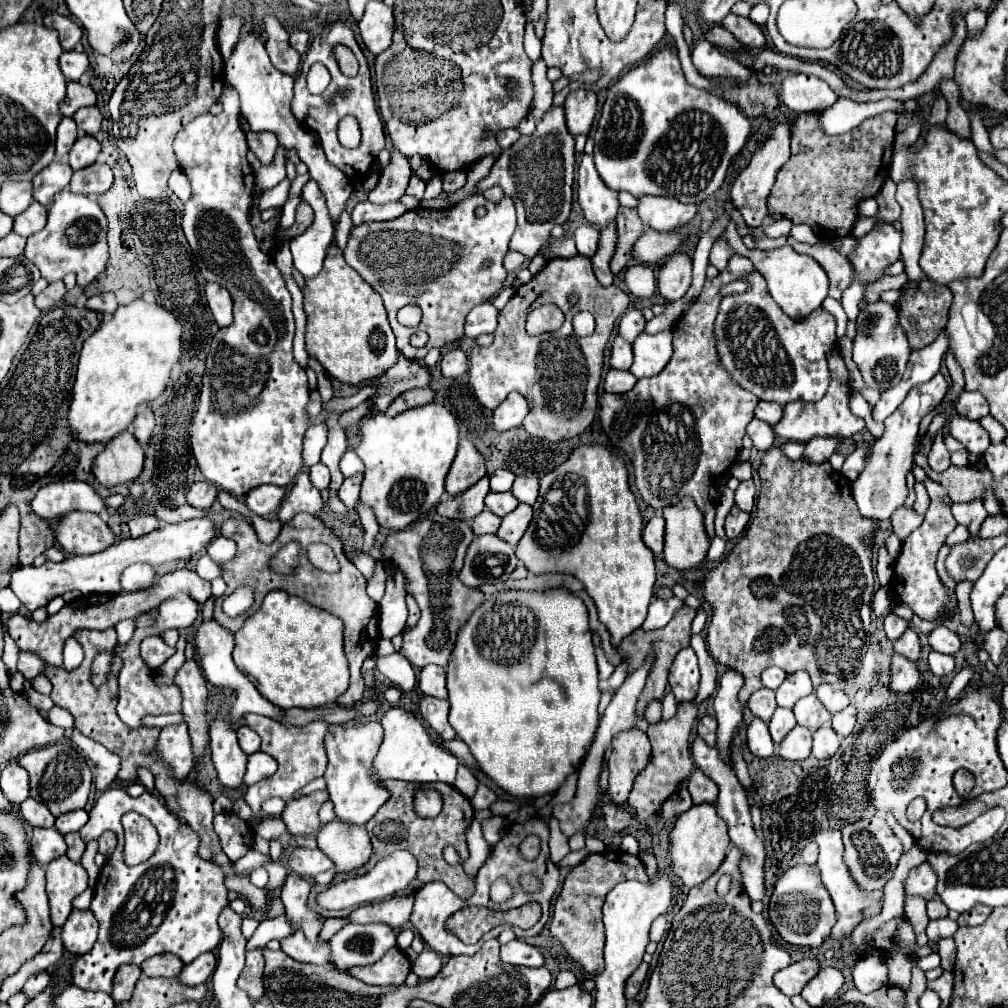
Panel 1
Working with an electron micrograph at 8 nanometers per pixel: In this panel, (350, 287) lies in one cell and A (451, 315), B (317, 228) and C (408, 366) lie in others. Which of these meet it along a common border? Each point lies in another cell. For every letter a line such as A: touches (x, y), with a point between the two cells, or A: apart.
A: touches (378, 294)
B: touches (322, 262)
C: touches (383, 372)

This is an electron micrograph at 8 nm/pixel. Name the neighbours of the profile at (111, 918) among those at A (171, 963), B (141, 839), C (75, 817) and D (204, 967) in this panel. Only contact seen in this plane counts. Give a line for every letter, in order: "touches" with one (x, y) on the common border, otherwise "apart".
A: touches (164, 953)
B: touches (124, 836)
C: touches (85, 822)
D: touches (199, 955)

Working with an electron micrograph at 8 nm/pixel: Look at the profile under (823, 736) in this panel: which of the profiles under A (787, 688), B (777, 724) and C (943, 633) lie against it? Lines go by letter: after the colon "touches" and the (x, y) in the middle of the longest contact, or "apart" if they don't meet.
A: apart
B: apart
C: apart

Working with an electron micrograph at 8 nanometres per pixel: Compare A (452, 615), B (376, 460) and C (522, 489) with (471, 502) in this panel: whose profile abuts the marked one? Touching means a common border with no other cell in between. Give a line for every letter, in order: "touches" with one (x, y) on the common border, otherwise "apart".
A: touches (451, 518)
B: touches (438, 503)
C: apart

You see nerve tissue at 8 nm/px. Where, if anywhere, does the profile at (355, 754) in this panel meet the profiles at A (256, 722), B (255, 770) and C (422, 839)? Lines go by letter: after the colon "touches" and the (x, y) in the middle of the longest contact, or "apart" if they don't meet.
A: touches (325, 751)
B: apart
C: touches (383, 804)

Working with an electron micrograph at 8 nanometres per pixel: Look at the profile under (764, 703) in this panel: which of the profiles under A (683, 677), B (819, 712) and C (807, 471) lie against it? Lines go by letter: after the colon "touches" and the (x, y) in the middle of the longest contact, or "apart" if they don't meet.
A: apart
B: apart
C: touches (752, 693)

